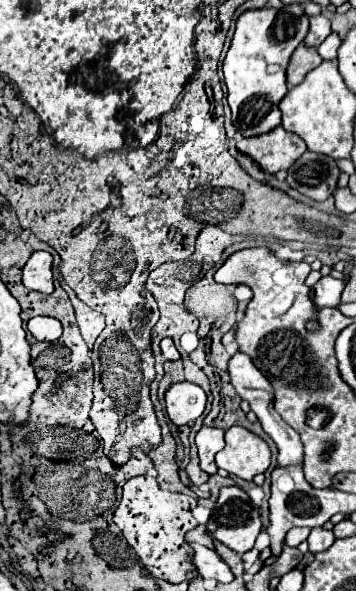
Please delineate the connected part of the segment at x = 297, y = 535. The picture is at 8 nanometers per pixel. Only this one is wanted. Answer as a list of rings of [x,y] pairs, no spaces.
[[[293,527],[291,531],[287,531],[287,537],[285,537],[285,543],[291,545],[291,547],[297,547],[301,541],[305,541],[309,537],[309,527]]]

